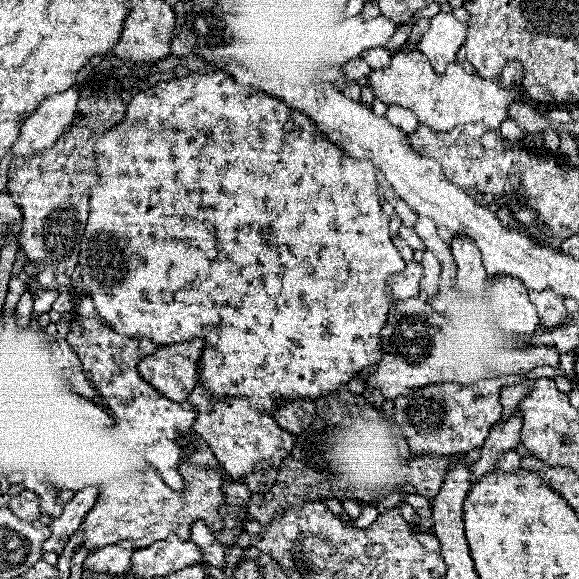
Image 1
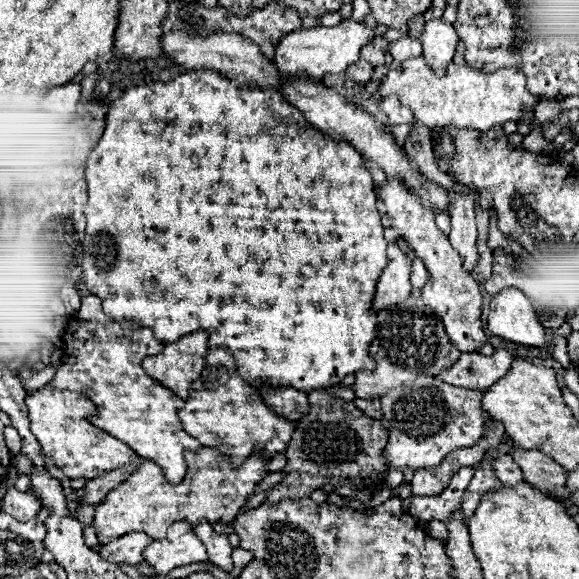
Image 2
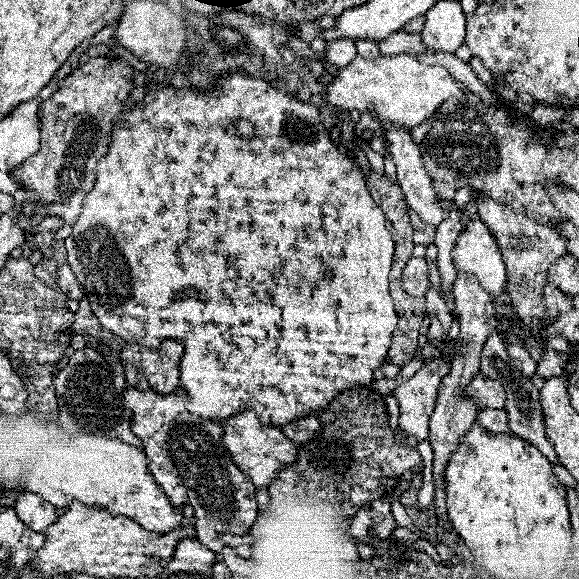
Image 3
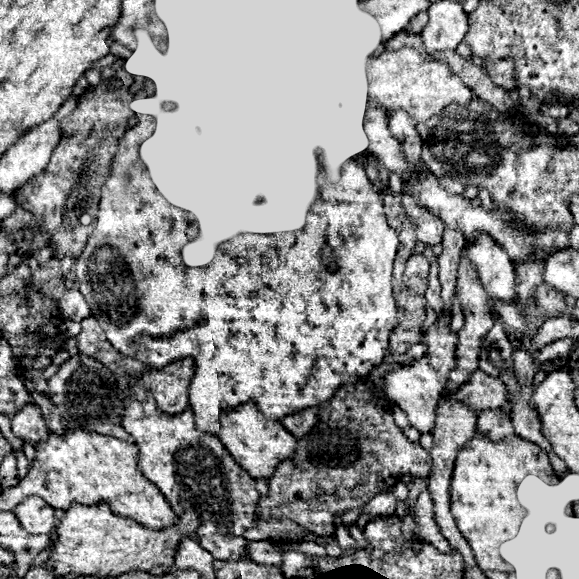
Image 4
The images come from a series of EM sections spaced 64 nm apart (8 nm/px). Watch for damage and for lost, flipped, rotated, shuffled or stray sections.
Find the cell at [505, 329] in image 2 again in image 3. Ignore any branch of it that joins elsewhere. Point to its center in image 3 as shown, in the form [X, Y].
[476, 252]

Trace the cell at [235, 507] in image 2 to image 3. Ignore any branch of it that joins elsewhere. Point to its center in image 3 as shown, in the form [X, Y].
[86, 540]

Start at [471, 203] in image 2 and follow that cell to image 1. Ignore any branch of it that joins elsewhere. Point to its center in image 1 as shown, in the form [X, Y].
[471, 276]

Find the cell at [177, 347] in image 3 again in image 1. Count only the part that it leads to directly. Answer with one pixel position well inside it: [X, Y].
[174, 371]

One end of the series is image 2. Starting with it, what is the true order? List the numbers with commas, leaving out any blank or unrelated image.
2, 1, 4, 3

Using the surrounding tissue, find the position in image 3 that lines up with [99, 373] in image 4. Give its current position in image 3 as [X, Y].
[101, 371]

